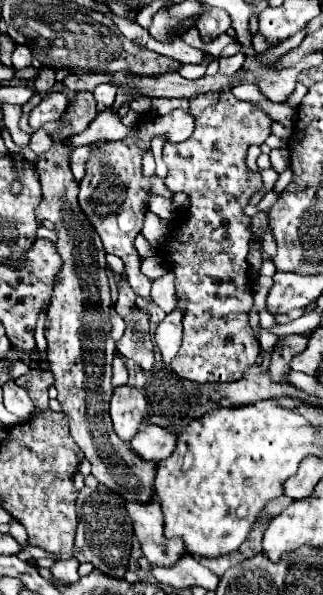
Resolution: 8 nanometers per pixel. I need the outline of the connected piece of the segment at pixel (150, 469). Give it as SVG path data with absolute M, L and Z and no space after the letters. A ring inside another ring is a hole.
M78 92L78 96L70 102L70 108L66 110L64 118L60 122L44 126L44 130L48 134L52 134L54 146L52 146L52 160L38 160L42 202L36 208L36 216L42 220L54 222L56 232L58 232L56 248L64 260L64 266L56 278L52 302L50 302L50 308L46 314L46 340L48 340L46 356L48 356L48 364L54 374L54 380L56 380L54 386L60 392L58 400L70 418L70 434L72 434L74 442L80 446L80 450L84 452L84 456L90 460L92 474L98 478L100 484L118 492L124 500L148 502L154 496L154 468L156 468L156 464L148 462L148 460L146 462L140 460L140 456L136 456L136 452L132 452L130 442L124 442L124 440L120 440L120 436L116 436L116 432L112 428L110 414L108 414L108 402L112 396L112 356L116 352L116 346L114 346L114 340L110 338L112 298L110 298L110 284L108 284L108 278L104 272L106 252L102 248L100 236L94 232L94 228L90 226L90 222L84 218L84 214L78 208L78 184L70 172L70 150L66 150L62 146L62 140L86 130L86 126L96 118L96 114L98 114L98 110L96 110L96 102L94 102L92 92ZM62 122L68 122L70 126L64 128L62 132L58 132L58 126Z

